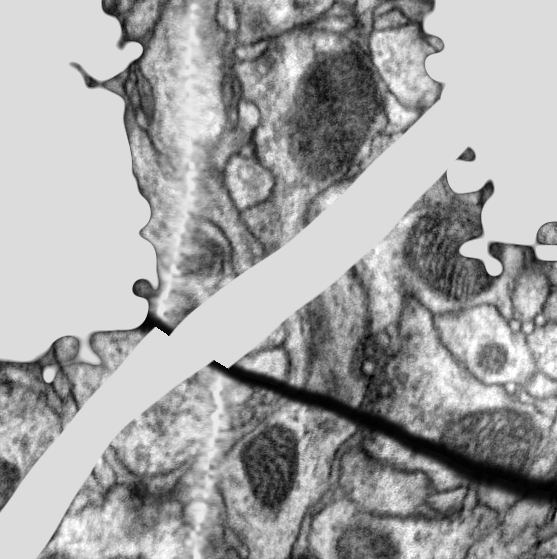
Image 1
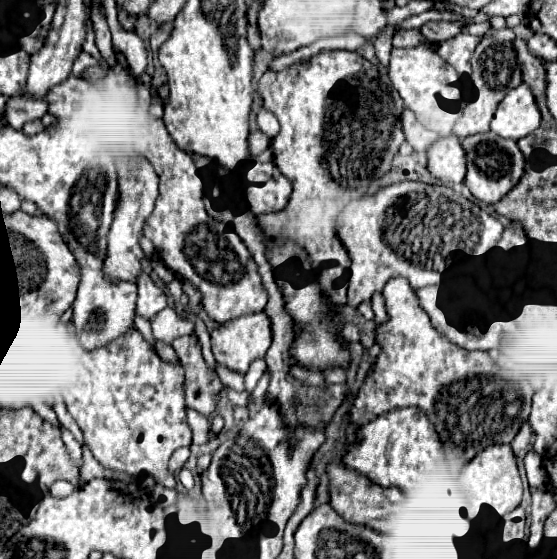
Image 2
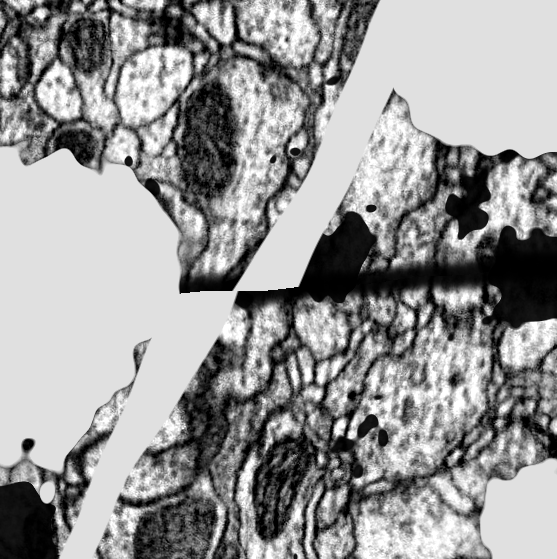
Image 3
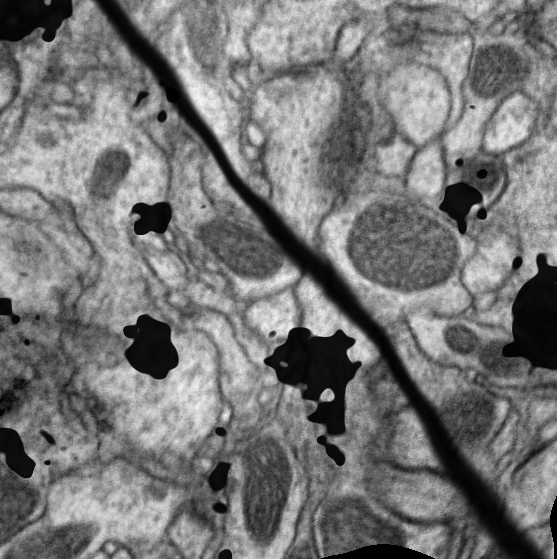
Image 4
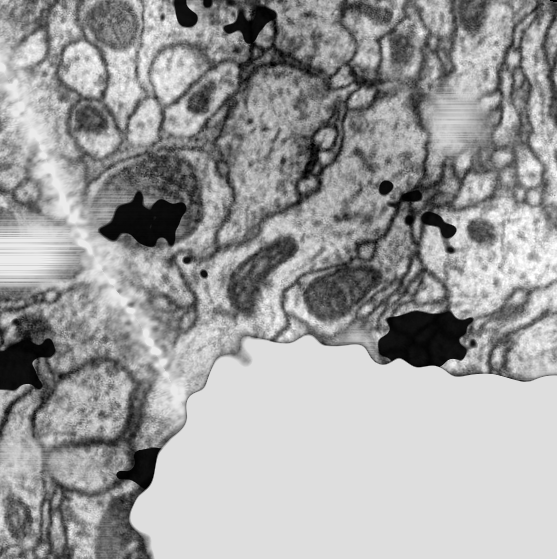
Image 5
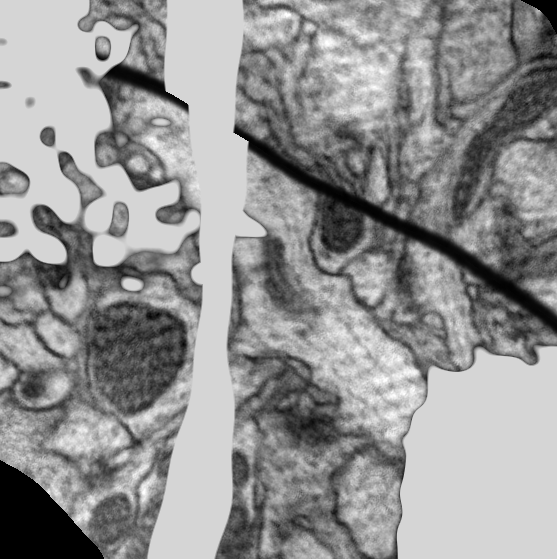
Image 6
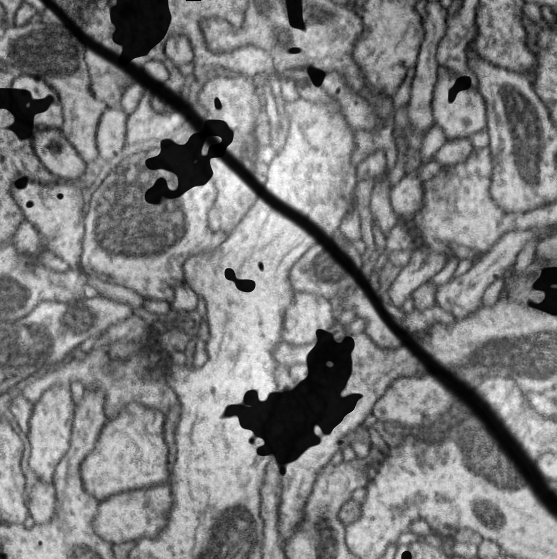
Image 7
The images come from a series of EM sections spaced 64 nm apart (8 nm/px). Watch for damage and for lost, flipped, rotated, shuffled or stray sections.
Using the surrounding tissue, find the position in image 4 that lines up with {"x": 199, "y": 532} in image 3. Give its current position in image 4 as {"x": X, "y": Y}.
{"x": 337, "y": 538}

